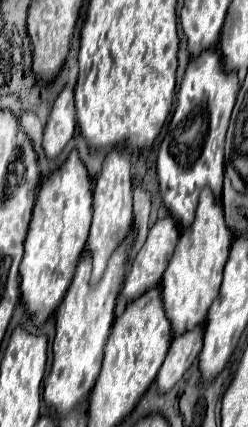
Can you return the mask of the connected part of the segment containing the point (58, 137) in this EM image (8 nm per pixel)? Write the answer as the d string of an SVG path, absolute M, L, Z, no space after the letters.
M68 81L66 87L60 91L60 95L54 101L54 107L50 111L46 129L44 129L44 153L48 159L54 159L60 155L64 145L72 139L76 127L76 111L74 111L74 83Z

